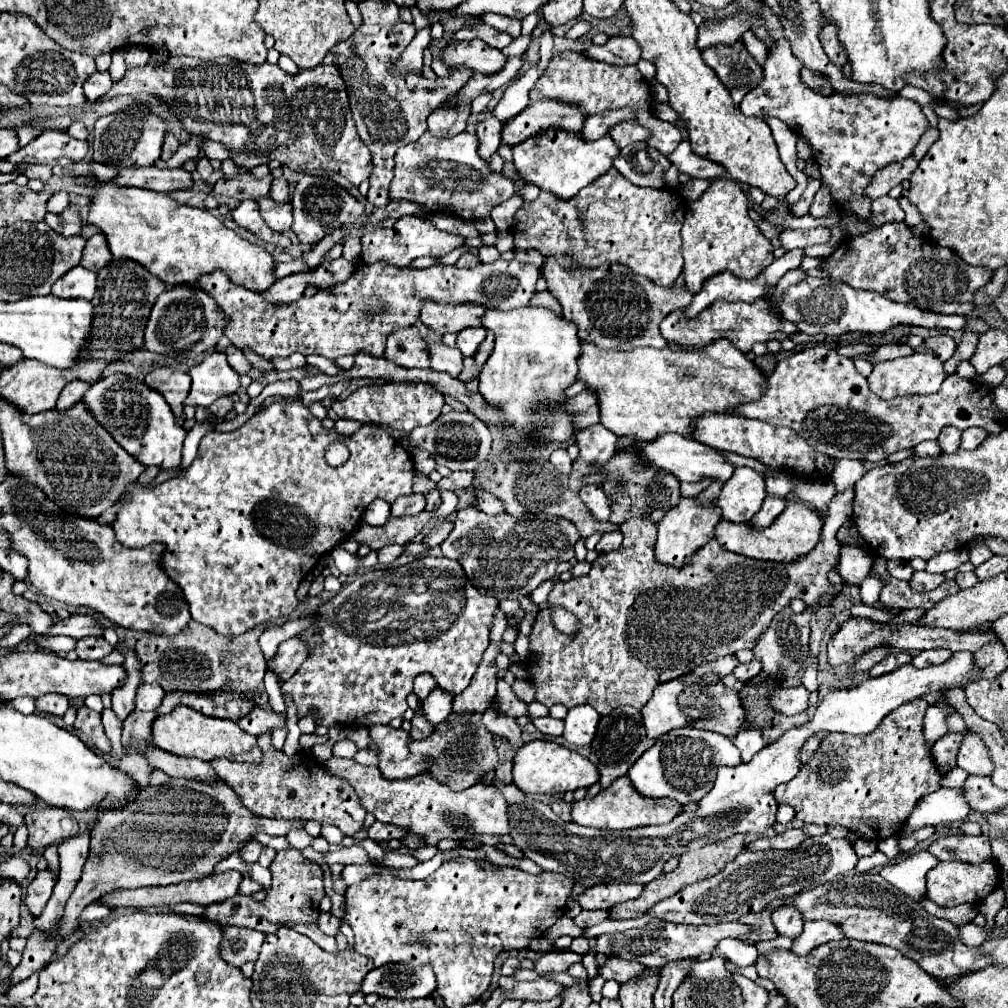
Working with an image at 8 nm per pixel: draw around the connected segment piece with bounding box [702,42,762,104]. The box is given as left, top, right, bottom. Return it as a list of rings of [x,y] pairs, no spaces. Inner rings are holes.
[[[742,42],[708,48],[702,52],[702,58],[712,58],[712,70],[728,88],[736,104],[740,104],[746,92],[762,78],[762,68],[752,60]]]

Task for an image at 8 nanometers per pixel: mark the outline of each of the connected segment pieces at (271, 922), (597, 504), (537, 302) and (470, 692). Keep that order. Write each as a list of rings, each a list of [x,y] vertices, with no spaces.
[[[288,848],[276,854],[274,862],[272,862],[272,886],[268,890],[268,896],[264,902],[256,902],[250,900],[250,896],[234,896],[228,898],[224,902],[212,904],[206,908],[206,918],[220,918],[220,922],[226,924],[234,924],[234,926],[246,926],[246,928],[254,928],[260,932],[272,932],[278,926],[290,926],[296,932],[308,936],[312,942],[316,942],[322,950],[338,954],[338,944],[334,940],[334,936],[326,936],[324,932],[320,932],[318,928],[318,904],[324,896],[324,882],[322,882],[322,868],[308,860],[300,850],[296,848]]]
[[[602,484],[584,486],[584,490],[580,490],[580,498],[588,506],[594,520],[608,520],[610,518],[612,508],[610,508],[610,502],[608,502],[608,498],[604,494]]]
[[[546,290],[546,292],[536,292],[536,294],[532,296],[530,306],[544,306],[544,308],[550,308],[552,312],[556,312],[556,314],[562,314],[558,300],[556,300],[548,290]]]
[[[502,608],[496,610],[492,628],[490,628],[490,644],[484,652],[484,658],[470,682],[470,686],[456,696],[454,712],[484,712],[488,708],[488,698],[496,694],[496,656],[502,652],[502,634],[508,628],[508,620]]]

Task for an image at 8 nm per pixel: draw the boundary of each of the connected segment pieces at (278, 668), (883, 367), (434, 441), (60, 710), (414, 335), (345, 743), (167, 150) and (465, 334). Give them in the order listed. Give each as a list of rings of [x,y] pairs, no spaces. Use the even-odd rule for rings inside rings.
[[[294,636],[278,646],[278,654],[272,660],[270,668],[284,680],[288,680],[296,670],[302,666],[302,662],[308,658],[308,642],[300,636]]]
[[[914,352],[912,356],[904,356],[904,358],[874,362],[874,370],[868,376],[868,384],[876,396],[890,400],[896,396],[906,396],[906,394],[932,394],[940,390],[944,378],[946,378],[944,362],[938,356],[930,352]]]
[[[452,410],[450,414],[438,416],[430,426],[418,426],[408,434],[410,446],[422,446],[428,450],[436,464],[448,466],[450,470],[476,470],[480,462],[484,462],[490,454],[490,444],[492,444],[492,434],[488,426],[478,420],[472,412],[456,412]]]
[[[44,694],[36,698],[36,708],[40,712],[64,716],[64,712],[68,710],[68,698],[64,698],[64,694]]]
[[[414,326],[398,328],[396,332],[392,332],[388,336],[384,358],[398,366],[404,366],[404,368],[428,368],[428,350],[424,350],[424,346],[426,346],[426,342],[420,338],[420,334],[414,330]]]
[[[348,738],[338,740],[338,742],[334,744],[334,756],[340,756],[340,758],[352,758],[356,752],[358,752],[356,744],[354,744],[352,740],[348,740]]]
[[[166,134],[164,138],[164,150],[162,150],[162,160],[168,160],[180,146],[180,140],[174,134]]]
[[[478,326],[478,328],[464,328],[456,334],[456,346],[458,350],[464,354],[464,356],[472,356],[476,354],[480,342],[484,340],[486,336],[486,328],[484,326]]]

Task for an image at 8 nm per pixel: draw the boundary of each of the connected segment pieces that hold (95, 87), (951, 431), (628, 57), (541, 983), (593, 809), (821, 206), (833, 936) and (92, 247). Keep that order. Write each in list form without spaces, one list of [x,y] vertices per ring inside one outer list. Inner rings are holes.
[[[96,70],[94,74],[90,74],[86,78],[86,82],[84,82],[84,94],[86,94],[88,100],[98,100],[98,98],[102,98],[110,90],[110,86],[112,86],[110,74]]]
[[[944,426],[944,430],[938,436],[940,448],[942,452],[956,452],[960,448],[960,440],[962,440],[962,430],[954,428],[954,426]]]
[[[612,36],[602,46],[594,44],[592,40],[584,40],[582,46],[584,46],[582,52],[588,58],[600,60],[600,62],[608,62],[608,64],[626,66],[626,64],[636,64],[640,60],[640,48],[628,36]]]
[[[502,976],[498,980],[498,986],[508,990],[512,996],[510,998],[516,998],[516,1000],[552,1000],[554,996],[560,996],[564,986],[550,980],[550,978],[536,978],[532,982],[514,982],[506,976]]]
[[[626,776],[616,778],[608,788],[600,790],[596,796],[586,796],[578,802],[572,802],[572,820],[582,826],[592,828],[608,828],[608,830],[626,830],[650,824],[668,824],[680,812],[680,804],[668,798],[644,798],[640,796],[634,786],[628,782]]]
[[[824,186],[818,190],[816,198],[814,198],[814,204],[810,206],[810,216],[814,218],[824,218],[824,216],[830,216],[832,214],[832,196],[828,194],[828,190],[824,190]]]
[[[810,920],[804,922],[804,932],[794,940],[792,950],[796,954],[806,954],[814,946],[832,942],[832,940],[844,940],[844,930],[840,924],[828,922],[828,920]]]
[[[102,232],[94,234],[92,238],[88,238],[84,252],[82,252],[82,266],[88,270],[98,272],[100,268],[104,268],[104,264],[108,264],[112,260],[112,254],[108,250],[108,242],[104,238]]]

